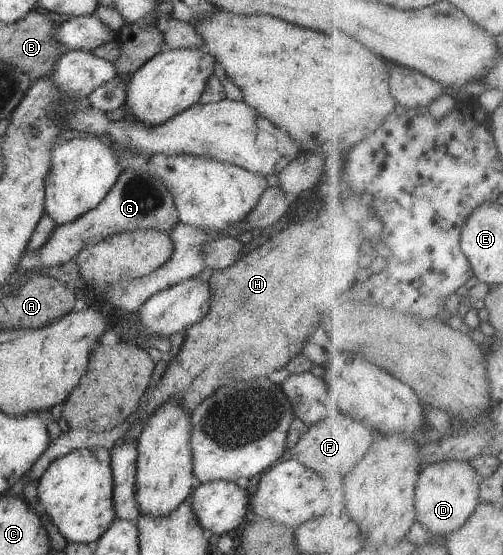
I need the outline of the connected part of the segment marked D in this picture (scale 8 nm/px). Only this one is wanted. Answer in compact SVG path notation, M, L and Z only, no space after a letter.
M446 460L427 466L422 471L418 483L418 522L429 531L430 535L447 536L462 530L483 501L481 490L484 479L470 461L466 460Z

